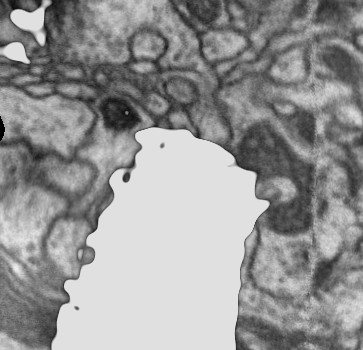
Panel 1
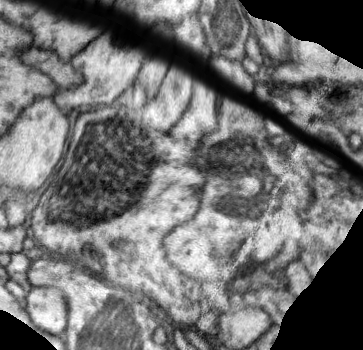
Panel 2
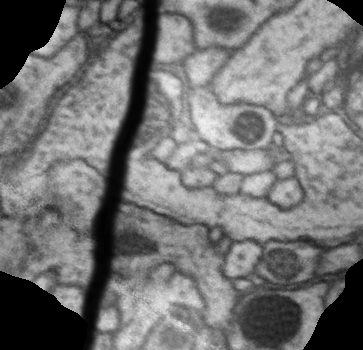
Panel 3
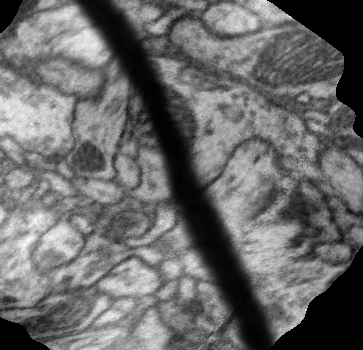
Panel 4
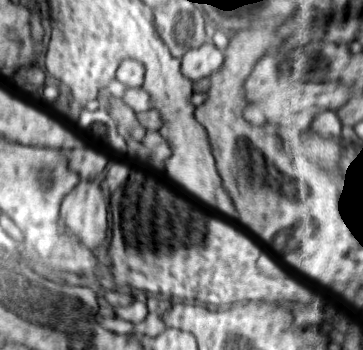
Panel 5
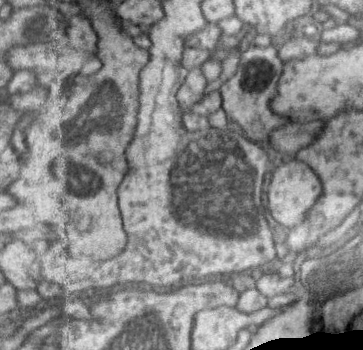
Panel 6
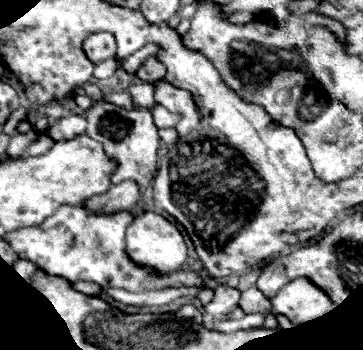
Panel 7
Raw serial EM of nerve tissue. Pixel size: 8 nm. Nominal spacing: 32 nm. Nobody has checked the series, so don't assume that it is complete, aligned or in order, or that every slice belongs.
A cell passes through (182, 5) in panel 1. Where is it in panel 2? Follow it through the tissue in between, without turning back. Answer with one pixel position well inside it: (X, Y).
(225, 26)

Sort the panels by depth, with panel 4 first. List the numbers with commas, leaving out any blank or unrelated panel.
4, 2, 1, 7, 6, 5, 3

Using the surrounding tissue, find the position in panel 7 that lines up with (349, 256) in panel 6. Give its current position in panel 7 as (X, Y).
(149, 325)

